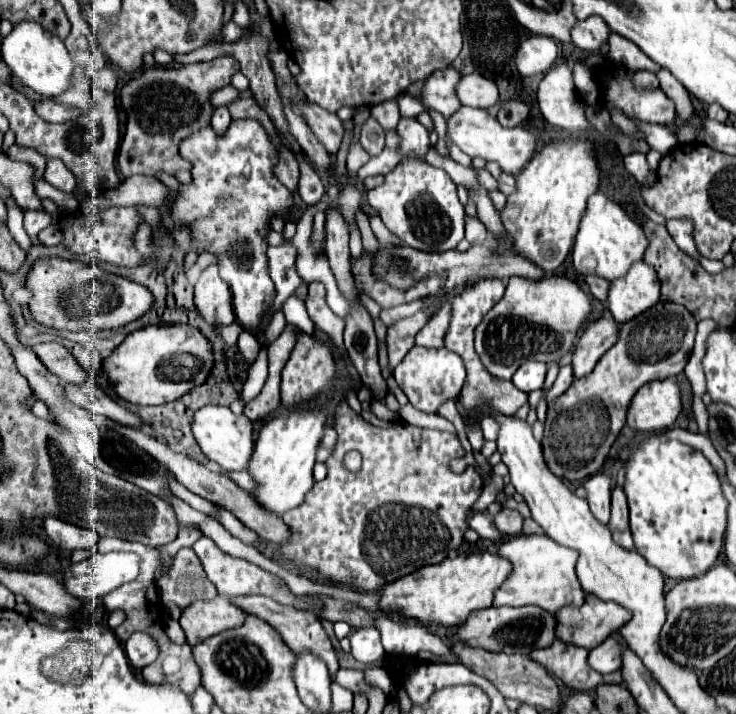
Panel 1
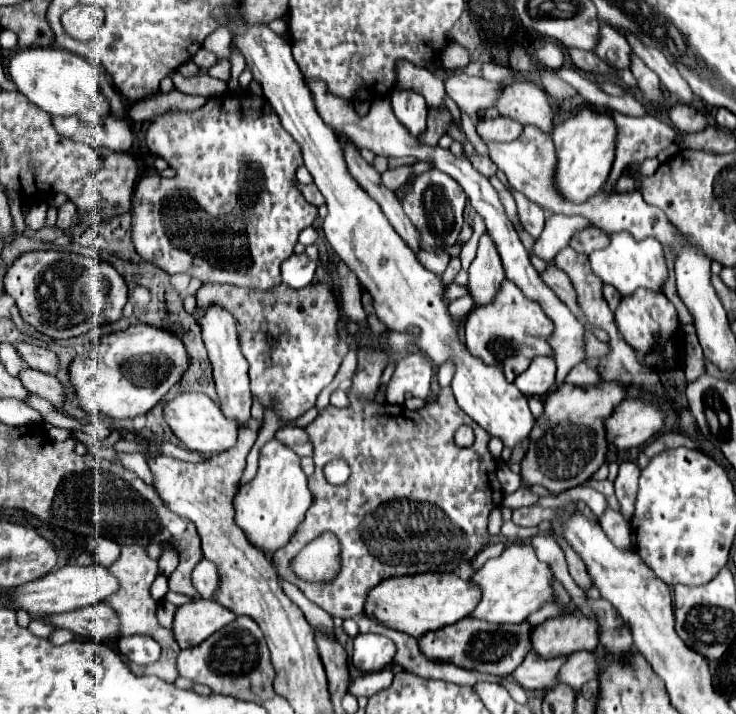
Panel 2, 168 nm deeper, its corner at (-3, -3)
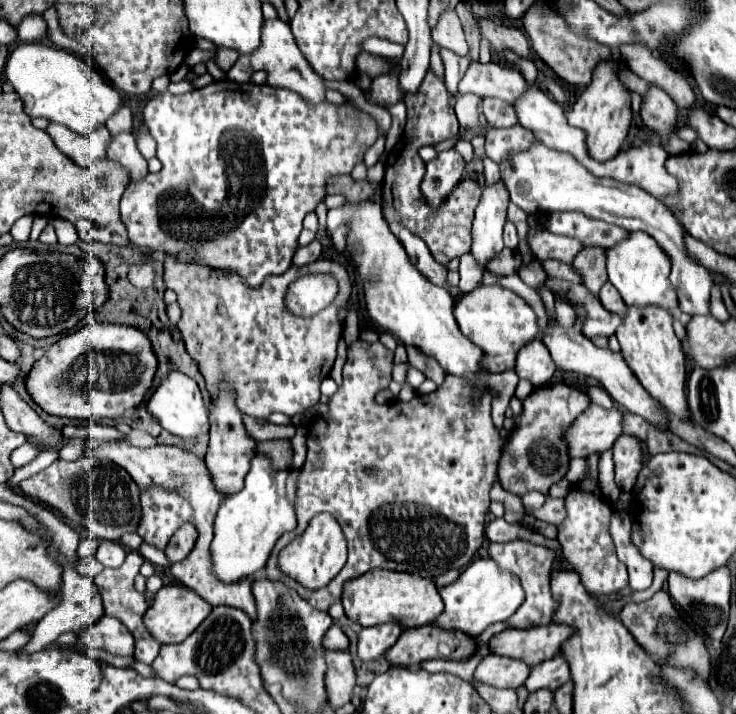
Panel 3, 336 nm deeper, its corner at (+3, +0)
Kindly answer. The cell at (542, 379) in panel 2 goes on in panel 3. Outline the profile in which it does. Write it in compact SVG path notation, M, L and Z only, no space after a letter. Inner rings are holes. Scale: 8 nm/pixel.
M535 338L531 344L525 344L517 356L517 374L519 378L529 380L533 386L547 384L555 374L555 362L547 348L543 348L543 340Z

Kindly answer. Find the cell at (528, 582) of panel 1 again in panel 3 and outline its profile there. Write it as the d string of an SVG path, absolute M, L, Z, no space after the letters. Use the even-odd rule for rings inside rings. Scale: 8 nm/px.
M479 558L471 562L453 584L439 588L439 594L443 598L445 608L431 624L447 630L467 632L467 636L479 636L489 624L509 618L525 600L519 578L511 572L499 570L497 564L489 558Z

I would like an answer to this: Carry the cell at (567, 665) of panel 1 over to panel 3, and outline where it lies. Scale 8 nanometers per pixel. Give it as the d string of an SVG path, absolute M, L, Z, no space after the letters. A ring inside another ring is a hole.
M491 654L475 670L475 680L495 688L517 688L529 676L529 666L519 660L507 660L503 656Z

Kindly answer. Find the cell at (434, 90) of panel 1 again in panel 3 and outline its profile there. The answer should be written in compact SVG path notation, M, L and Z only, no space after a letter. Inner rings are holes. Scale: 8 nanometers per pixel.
M469 62L469 68L459 82L459 92L473 92L481 98L495 96L509 104L523 96L523 88L529 88L529 82L517 68L505 68L495 62Z

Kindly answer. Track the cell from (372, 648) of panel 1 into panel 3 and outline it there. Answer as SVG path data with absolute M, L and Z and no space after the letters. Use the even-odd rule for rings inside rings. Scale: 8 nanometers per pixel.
M385 622L385 624L363 628L359 632L359 644L357 644L359 658L375 660L375 658L383 656L385 650L397 642L401 632L403 632L403 628L397 622Z

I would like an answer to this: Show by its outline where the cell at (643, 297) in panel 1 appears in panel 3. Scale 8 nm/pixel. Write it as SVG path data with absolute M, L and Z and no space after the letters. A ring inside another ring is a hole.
M645 306L627 308L627 316L623 326L617 328L617 340L621 344L621 354L629 368L635 372L643 388L663 404L667 412L673 416L679 416L681 420L691 420L689 408L687 408L687 394L685 394L685 356L681 352L681 342L673 332L671 326L671 314L657 306Z

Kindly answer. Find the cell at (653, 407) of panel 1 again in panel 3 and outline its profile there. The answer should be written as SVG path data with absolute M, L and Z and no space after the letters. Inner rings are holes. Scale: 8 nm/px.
M591 404L575 418L575 422L571 422L571 428L567 428L563 440L567 440L571 458L587 458L593 452L605 452L611 448L621 434L621 410L605 410Z

